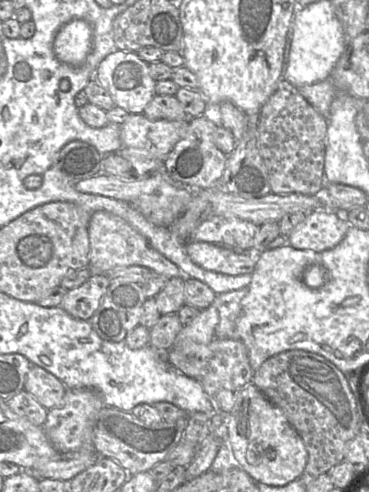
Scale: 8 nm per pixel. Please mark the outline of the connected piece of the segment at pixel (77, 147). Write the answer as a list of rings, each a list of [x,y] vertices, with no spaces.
[[[73,140],[58,153],[54,166],[72,183],[93,177],[100,172],[102,156],[92,145]]]

